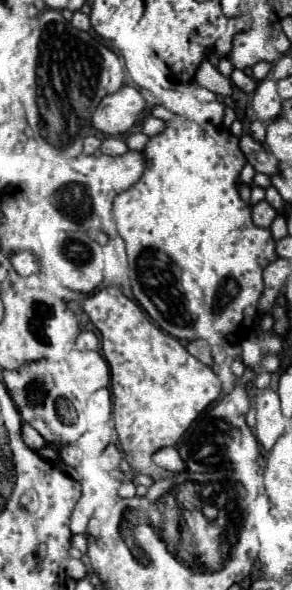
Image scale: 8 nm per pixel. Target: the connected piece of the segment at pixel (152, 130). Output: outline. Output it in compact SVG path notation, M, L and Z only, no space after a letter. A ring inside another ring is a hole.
M145 117L143 119L143 123L141 123L141 133L145 133L145 135L157 135L157 133L161 133L163 131L163 125L165 125L165 121L161 121L161 119L155 119L155 117Z

